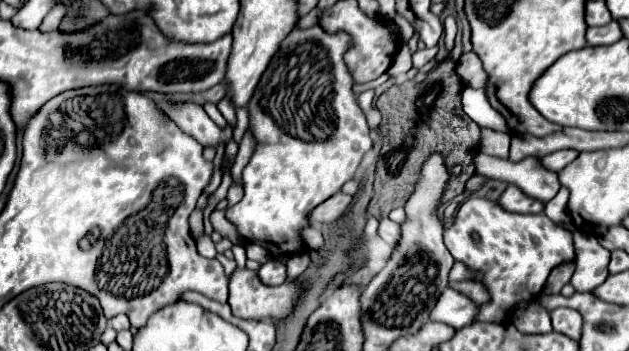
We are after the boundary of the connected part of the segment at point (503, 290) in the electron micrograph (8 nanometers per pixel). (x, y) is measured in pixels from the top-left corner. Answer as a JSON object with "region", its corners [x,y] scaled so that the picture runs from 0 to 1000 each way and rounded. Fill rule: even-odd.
{"region":[[[747,558],[728,593],[719,644],[706,661],[706,689],[722,741],[763,781],[760,798],[779,838],[779,860],[760,872],[757,917],[804,923],[811,912],[811,877],[862,832],[878,764],[900,741],[913,741],[909,667],[884,644],[868,610],[804,604],[789,575],[757,558]],[[750,661],[760,667],[760,684],[750,678]]]}

